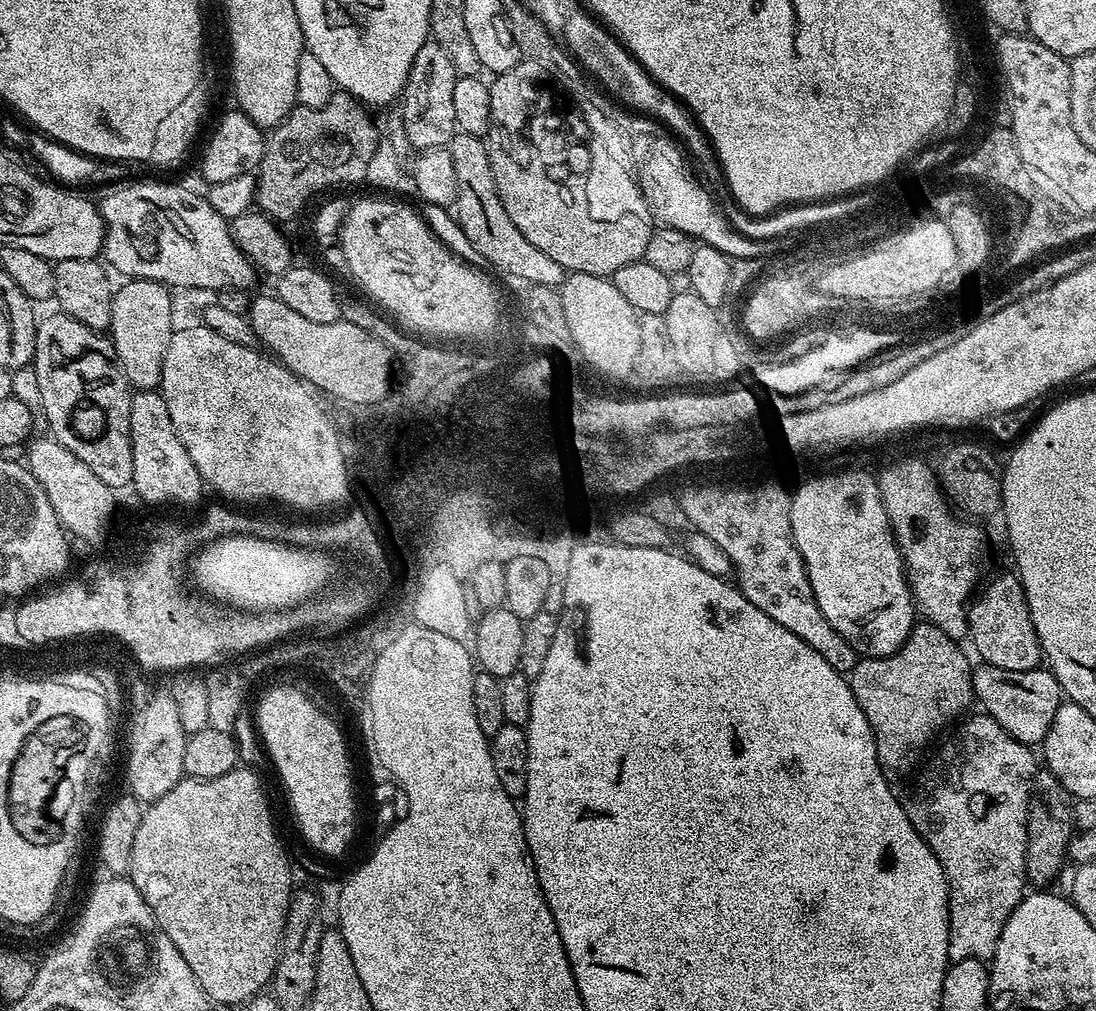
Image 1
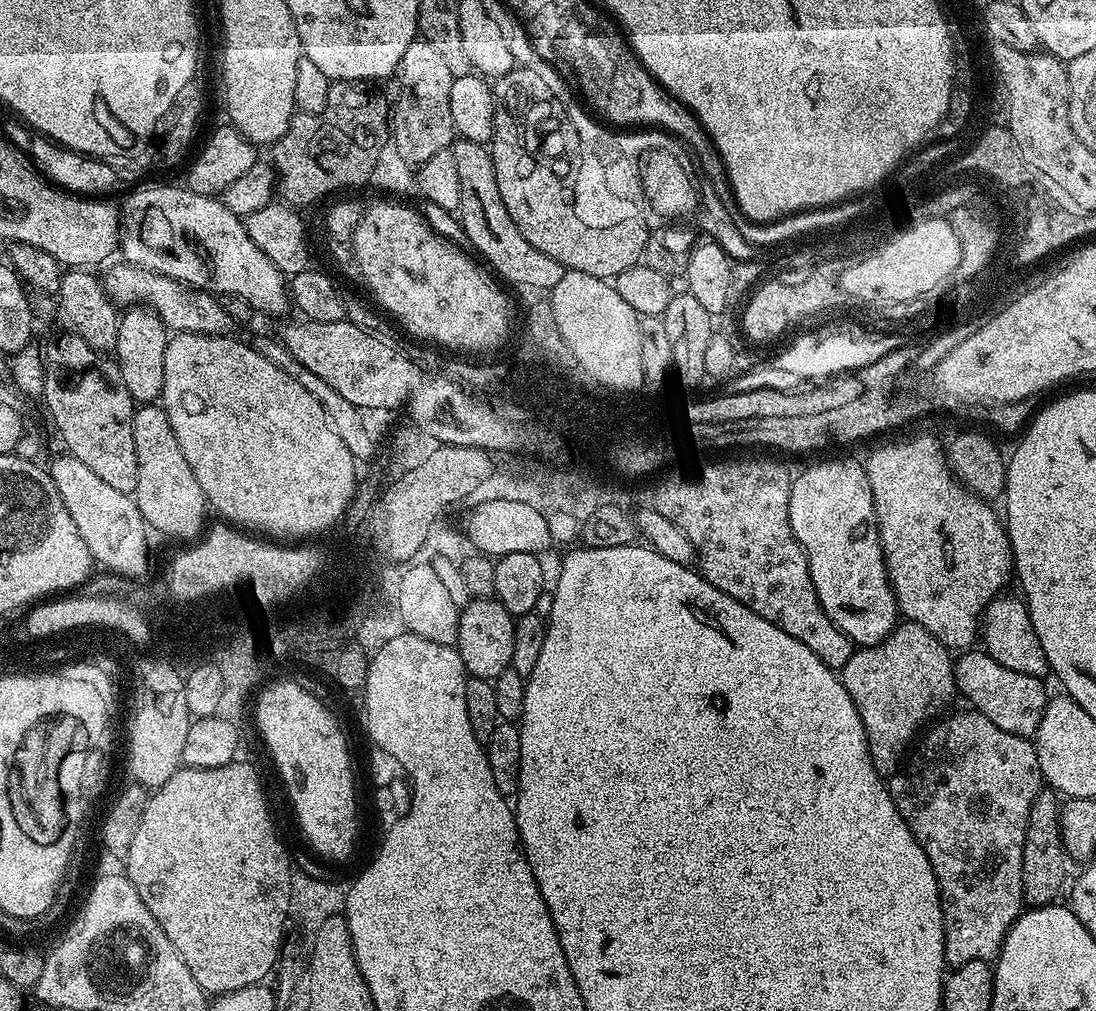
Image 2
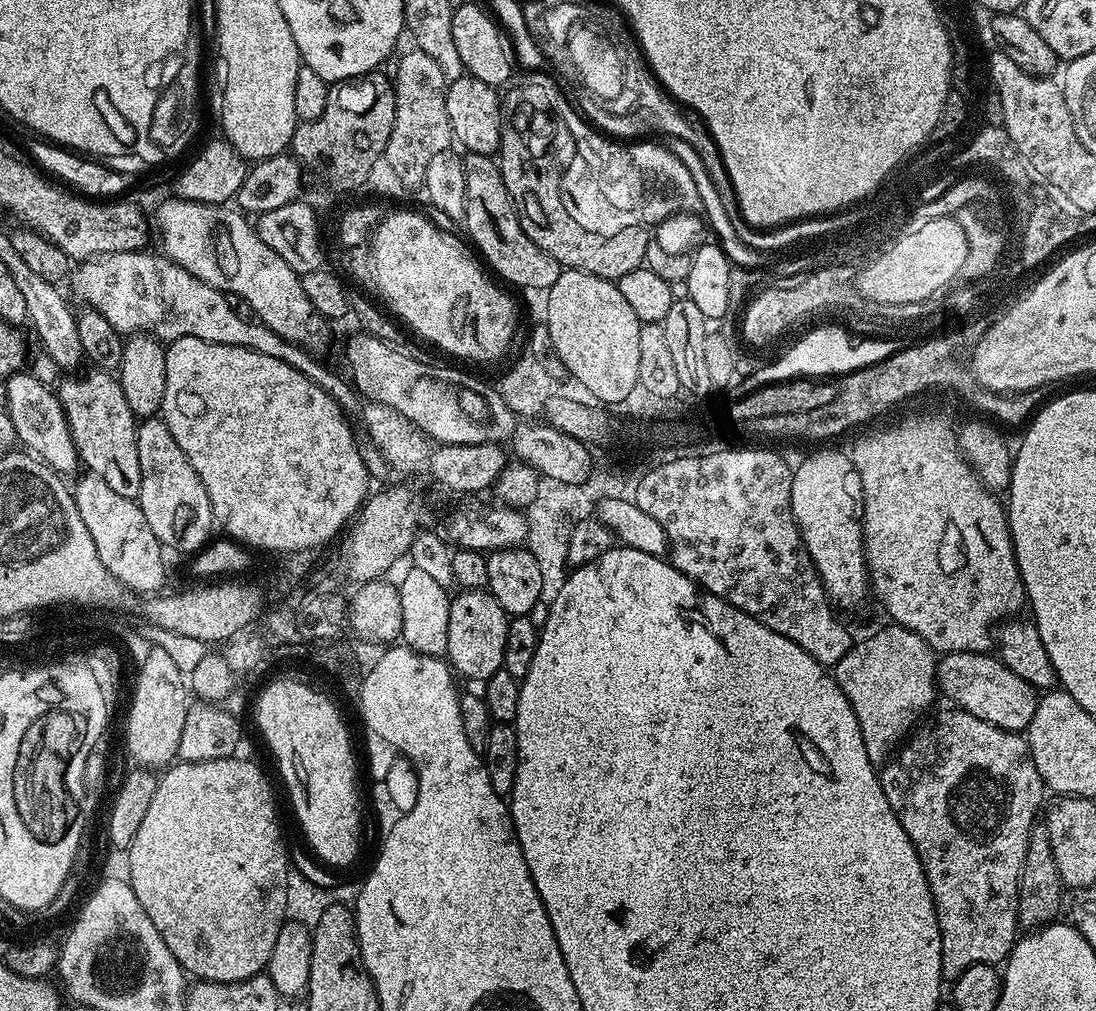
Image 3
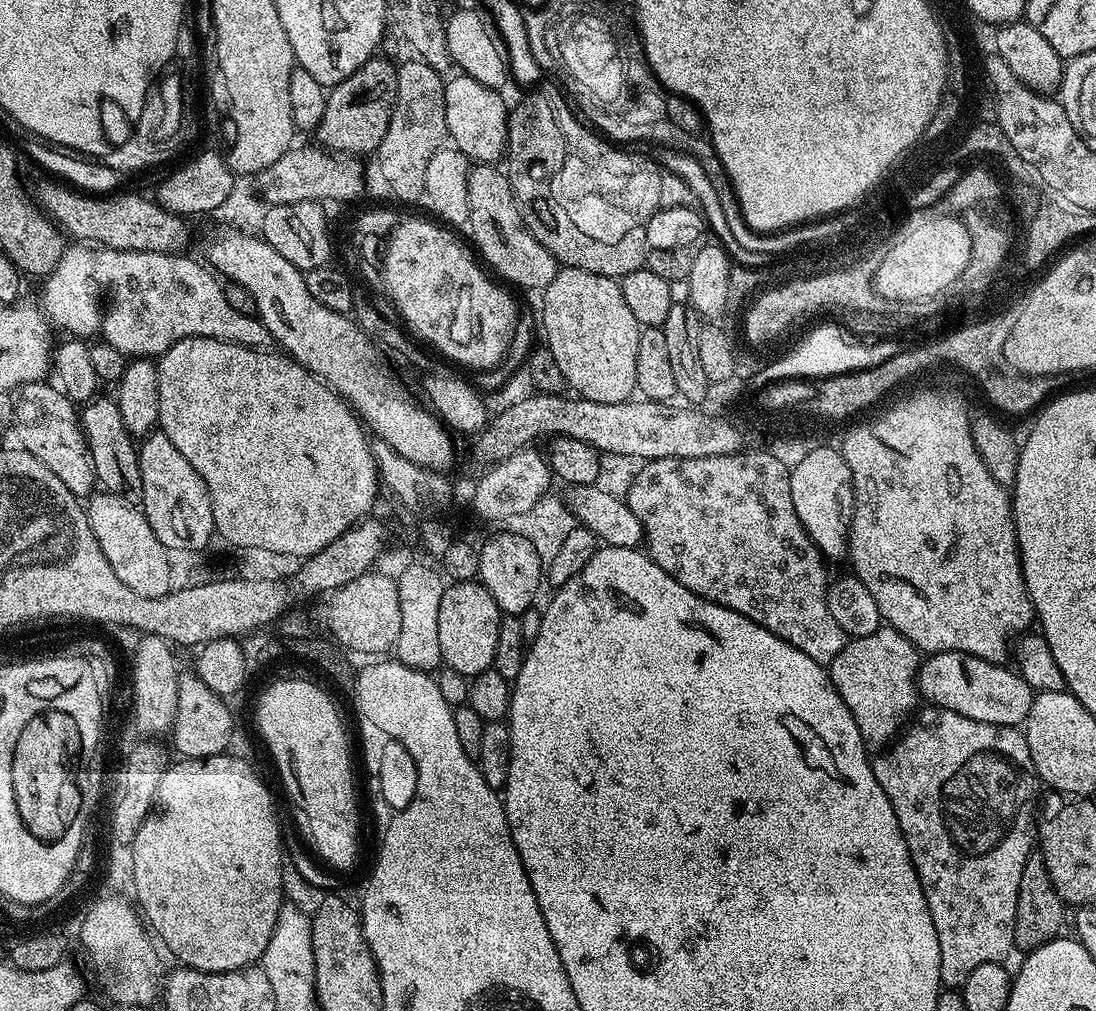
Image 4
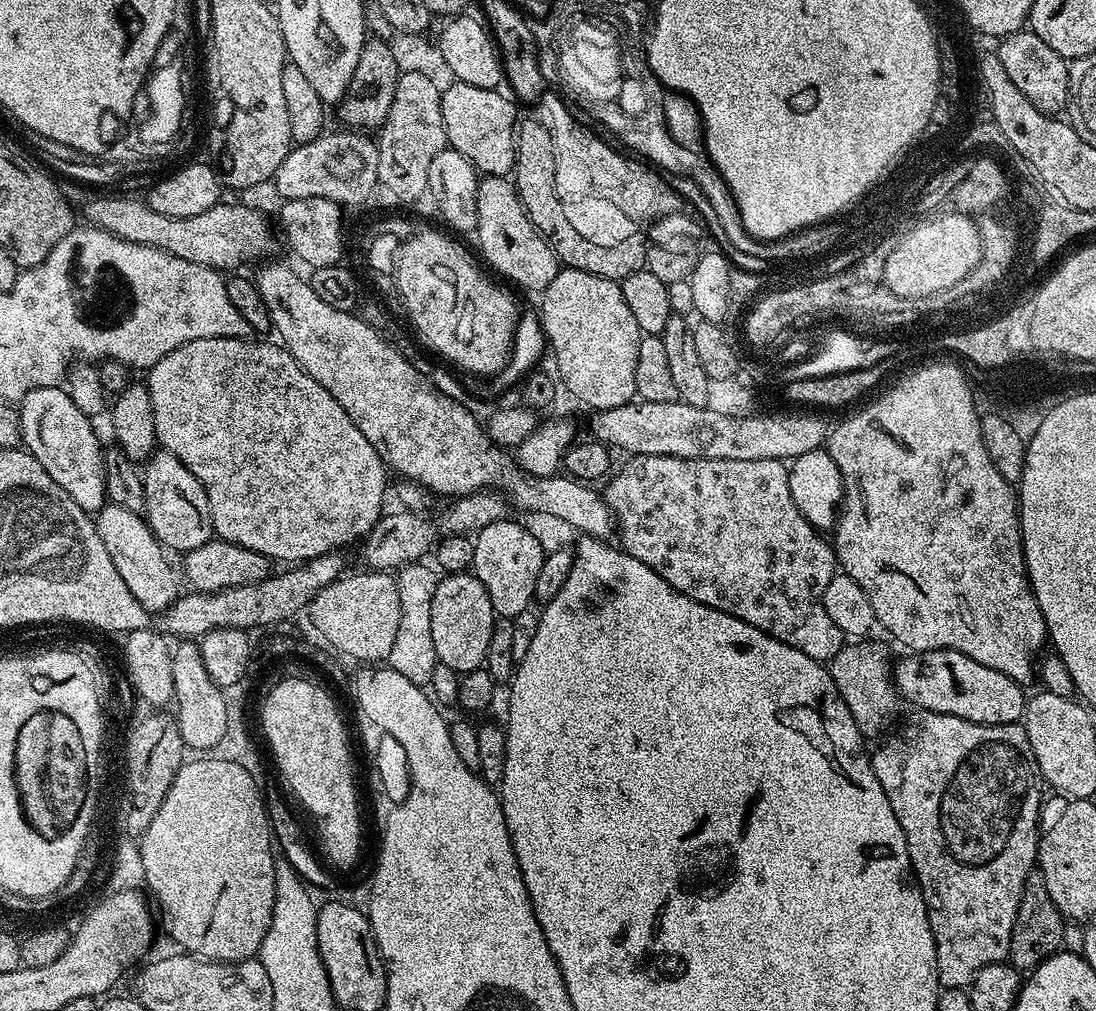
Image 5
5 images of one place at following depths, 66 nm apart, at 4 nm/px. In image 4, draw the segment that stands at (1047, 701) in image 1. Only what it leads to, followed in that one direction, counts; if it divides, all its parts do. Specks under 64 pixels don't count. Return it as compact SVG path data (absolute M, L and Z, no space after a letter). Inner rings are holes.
M961 652L931 653L920 665L916 686L919 695L923 699L925 696L929 705L954 710L954 714L962 714L962 718L974 718L974 722L1007 728L1023 725L1030 714L1034 695L1032 687L1011 667L991 664Z

